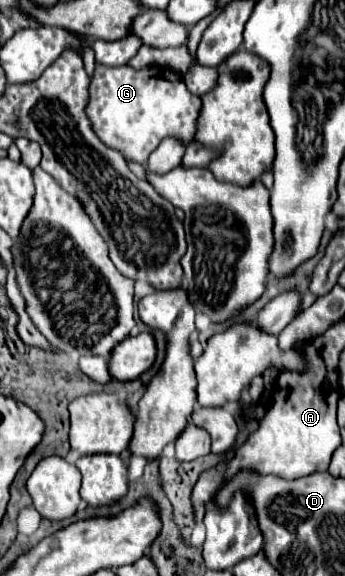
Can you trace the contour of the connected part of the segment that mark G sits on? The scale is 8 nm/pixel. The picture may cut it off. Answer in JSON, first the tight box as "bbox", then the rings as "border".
{"bbox":[86,64,200,164],"border":[[[96,64],[92,80],[90,80],[90,106],[86,108],[86,116],[92,124],[94,134],[110,148],[118,150],[126,160],[134,160],[138,164],[144,164],[148,160],[148,154],[164,140],[164,138],[178,138],[184,146],[188,146],[194,138],[194,120],[200,112],[200,98],[186,90],[186,84],[182,76],[178,76],[174,70],[164,66],[152,66],[134,70],[132,66],[102,66]]]}

